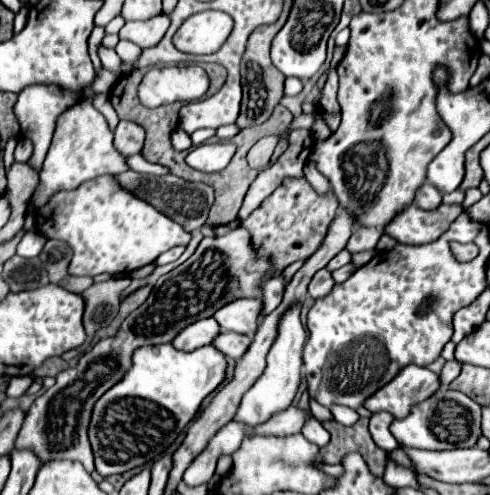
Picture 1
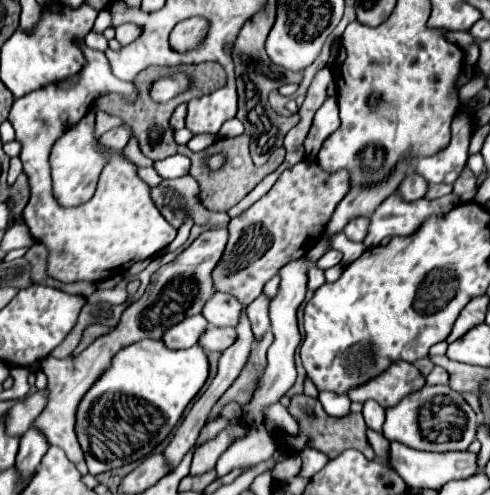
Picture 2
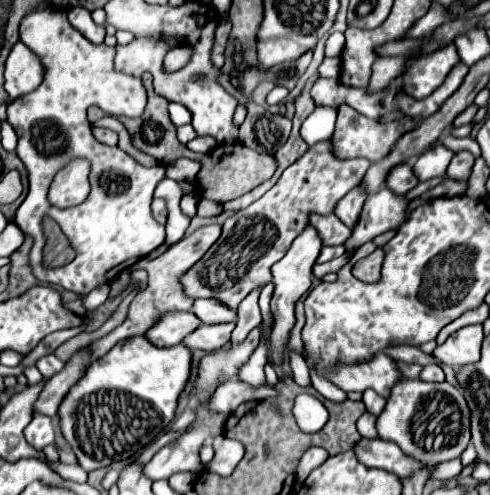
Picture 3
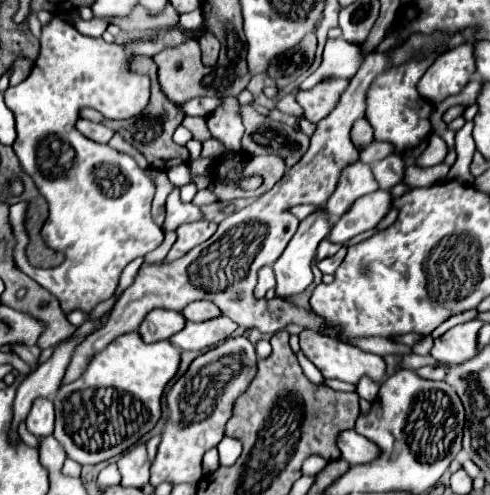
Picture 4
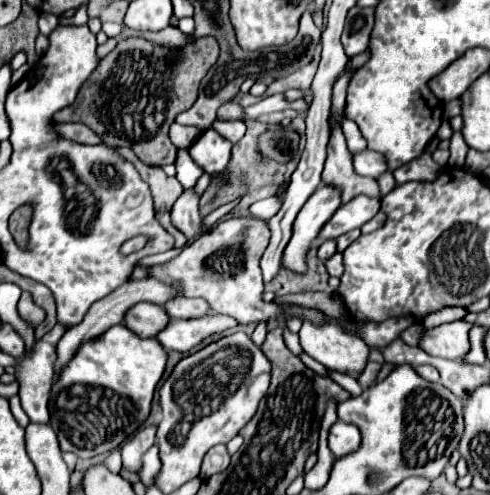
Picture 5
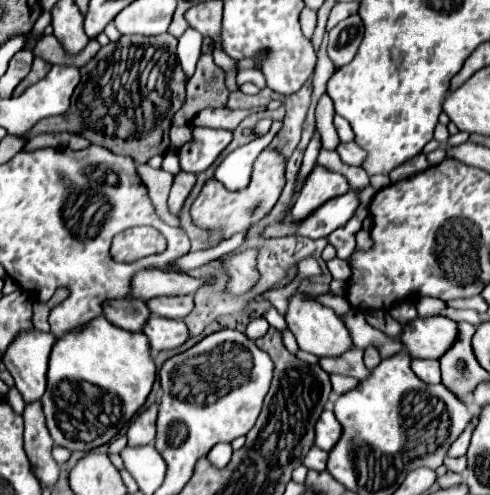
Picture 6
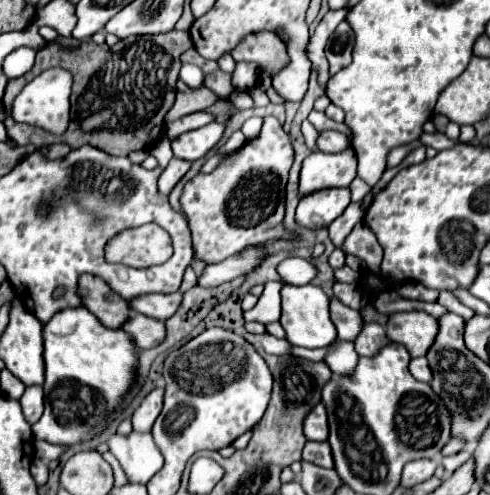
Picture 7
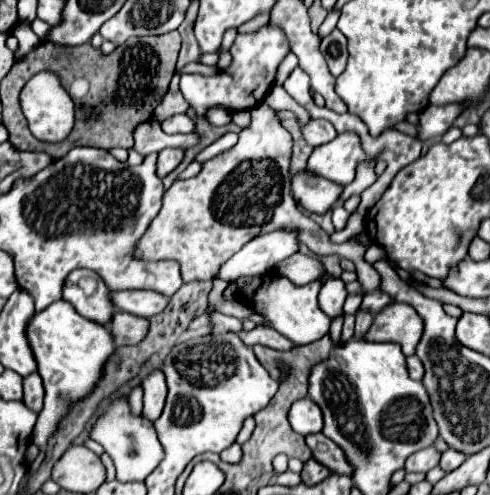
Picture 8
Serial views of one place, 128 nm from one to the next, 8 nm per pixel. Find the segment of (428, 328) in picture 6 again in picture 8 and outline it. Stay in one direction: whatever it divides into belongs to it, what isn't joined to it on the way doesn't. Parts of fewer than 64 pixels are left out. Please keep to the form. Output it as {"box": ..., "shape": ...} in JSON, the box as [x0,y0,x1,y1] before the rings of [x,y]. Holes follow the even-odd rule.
{"box":[366,302,424,356],"shape":[[[392,302],[374,316],[374,324],[366,336],[372,342],[396,342],[402,346],[404,356],[412,356],[424,334],[424,320],[418,312],[400,302]]]}

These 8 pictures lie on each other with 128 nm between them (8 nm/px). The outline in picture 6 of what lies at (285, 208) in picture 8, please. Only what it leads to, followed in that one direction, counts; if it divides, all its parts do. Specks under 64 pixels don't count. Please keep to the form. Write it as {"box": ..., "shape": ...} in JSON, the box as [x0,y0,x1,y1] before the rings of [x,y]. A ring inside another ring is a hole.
{"box":[110,148,284,262],"shape":[[[266,148],[260,152],[260,156],[254,162],[254,174],[252,174],[252,180],[246,190],[228,192],[222,182],[208,180],[204,184],[200,196],[192,204],[192,210],[190,210],[192,220],[200,228],[218,230],[220,238],[224,240],[236,232],[248,230],[256,220],[260,220],[276,204],[282,186],[284,186],[284,158],[280,156],[280,152]],[[140,226],[118,234],[112,240],[110,254],[116,262],[134,262],[150,254],[160,254],[162,250],[164,250],[164,236],[158,234],[154,228]]]}

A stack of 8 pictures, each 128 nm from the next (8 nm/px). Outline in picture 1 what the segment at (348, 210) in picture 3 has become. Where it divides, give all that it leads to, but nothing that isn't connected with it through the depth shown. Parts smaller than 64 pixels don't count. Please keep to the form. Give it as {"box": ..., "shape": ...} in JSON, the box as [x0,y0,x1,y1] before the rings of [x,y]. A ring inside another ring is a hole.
{"box":[346,228,382,254],"shape":[[[354,228],[346,250],[356,254],[356,252],[366,252],[366,250],[376,250],[376,244],[380,240],[382,232],[378,228]]]}

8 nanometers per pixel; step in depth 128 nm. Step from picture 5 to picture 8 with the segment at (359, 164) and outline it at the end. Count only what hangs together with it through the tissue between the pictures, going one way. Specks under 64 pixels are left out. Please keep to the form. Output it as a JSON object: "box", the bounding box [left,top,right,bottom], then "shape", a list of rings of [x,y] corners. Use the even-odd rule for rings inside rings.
{"box":[302,120,338,146],"shape":[[[310,120],[304,128],[302,128],[302,134],[304,134],[304,138],[306,138],[306,142],[310,144],[310,146],[322,146],[322,144],[326,144],[326,142],[332,142],[336,136],[338,136],[338,132],[336,132],[336,128],[330,124],[330,122],[326,122],[326,120]]]}

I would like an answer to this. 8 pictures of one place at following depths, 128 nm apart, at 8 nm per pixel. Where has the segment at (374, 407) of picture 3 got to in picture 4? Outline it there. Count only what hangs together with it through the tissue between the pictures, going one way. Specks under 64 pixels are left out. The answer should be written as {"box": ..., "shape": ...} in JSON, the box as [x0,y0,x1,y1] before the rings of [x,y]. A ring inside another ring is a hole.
{"box":[356,378,378,402],"shape":[[[364,378],[364,380],[360,380],[360,384],[356,384],[356,392],[360,394],[360,398],[364,398],[364,400],[368,400],[368,402],[374,402],[376,398],[378,398],[378,384],[376,382],[372,382],[372,380],[368,380],[368,378]]]}

